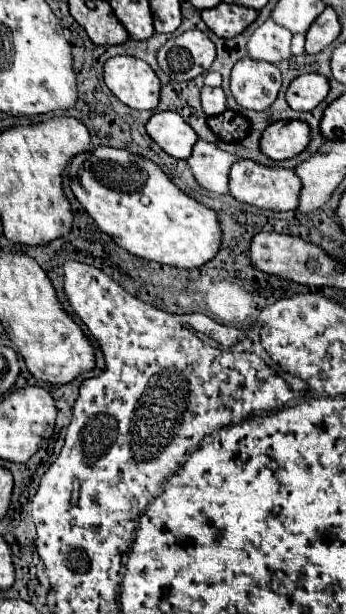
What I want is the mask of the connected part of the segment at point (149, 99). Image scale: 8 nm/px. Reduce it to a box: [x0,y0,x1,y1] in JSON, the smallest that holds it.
[104,56,160,110]

